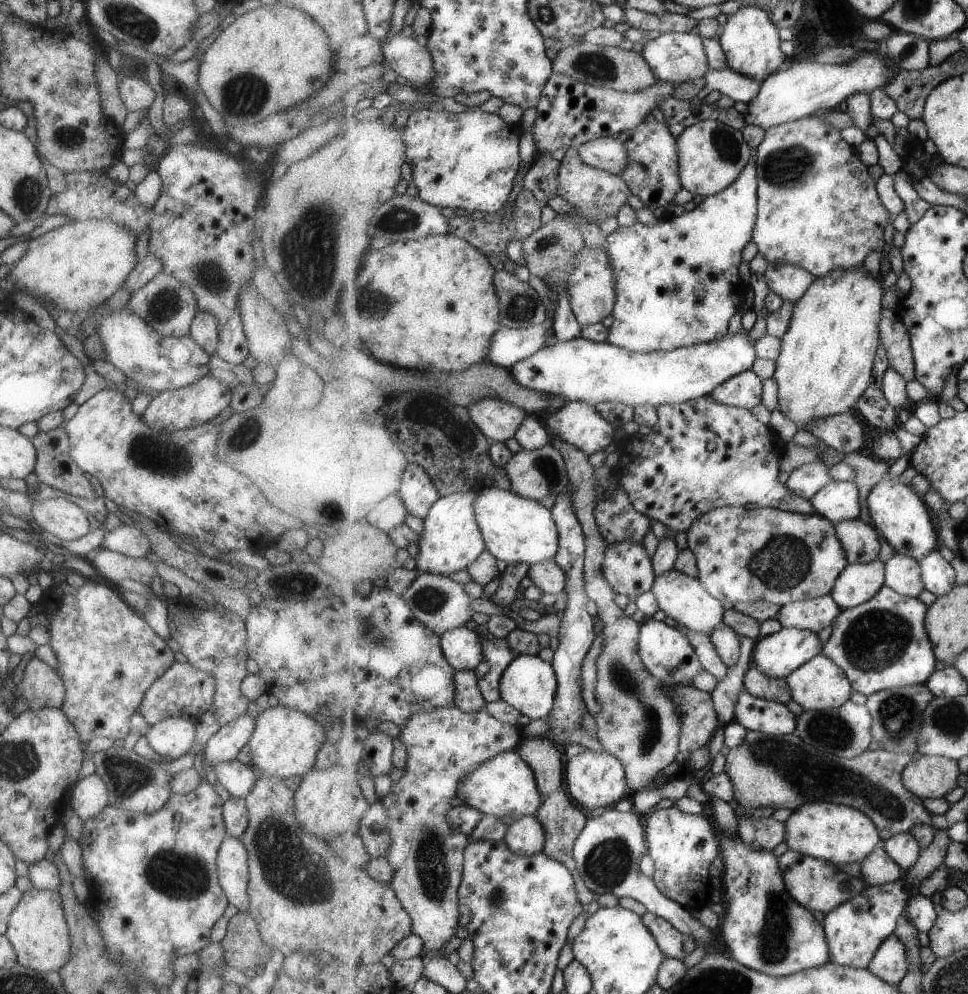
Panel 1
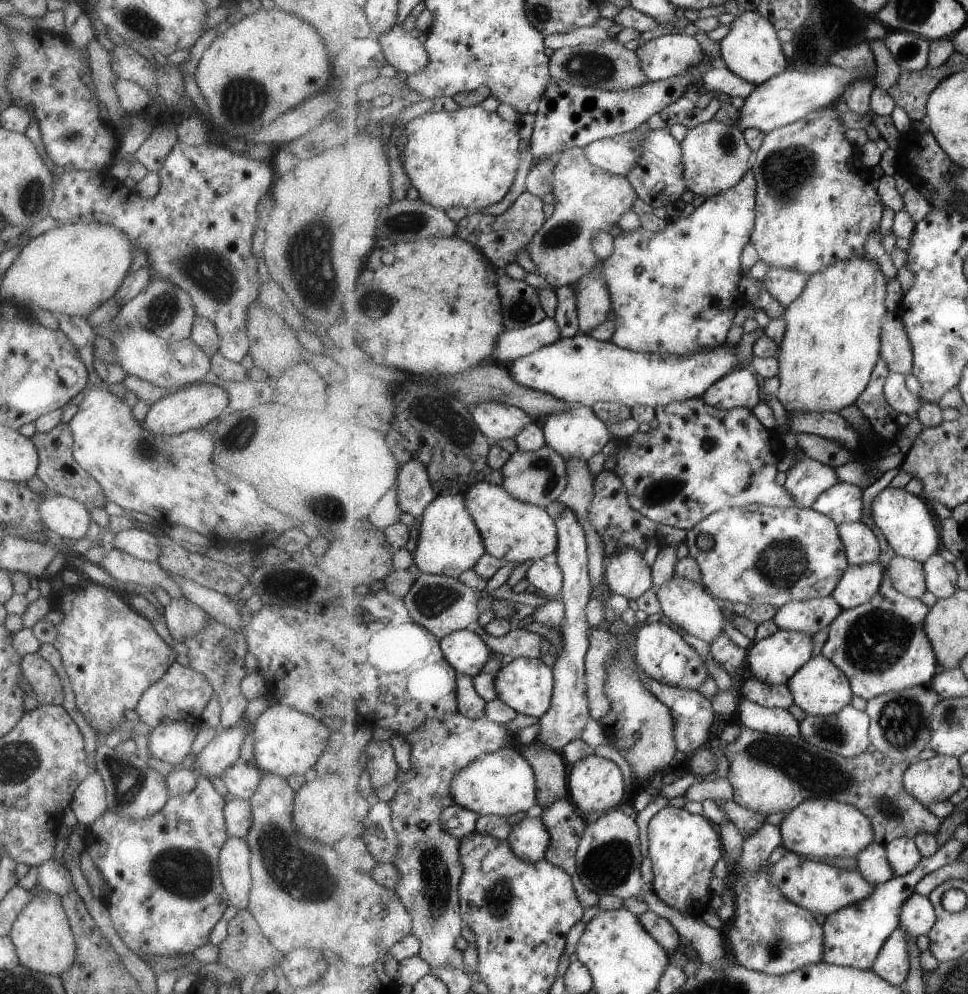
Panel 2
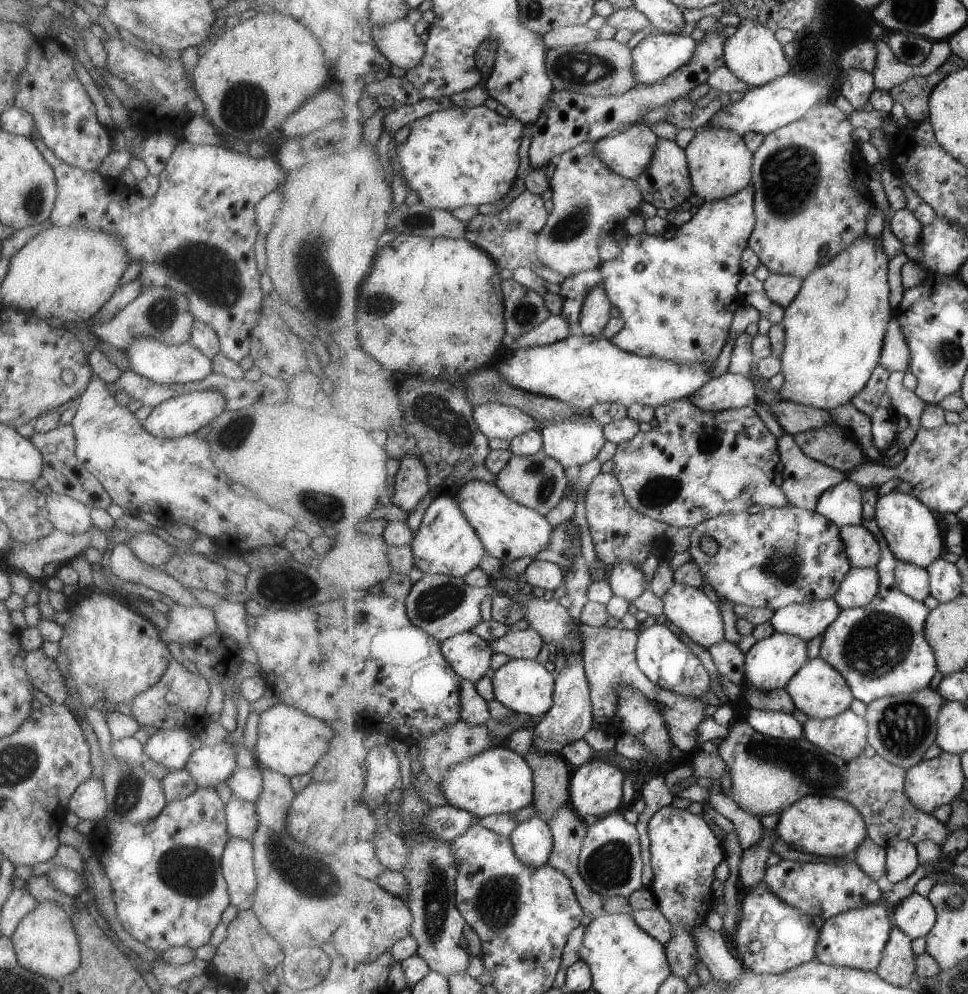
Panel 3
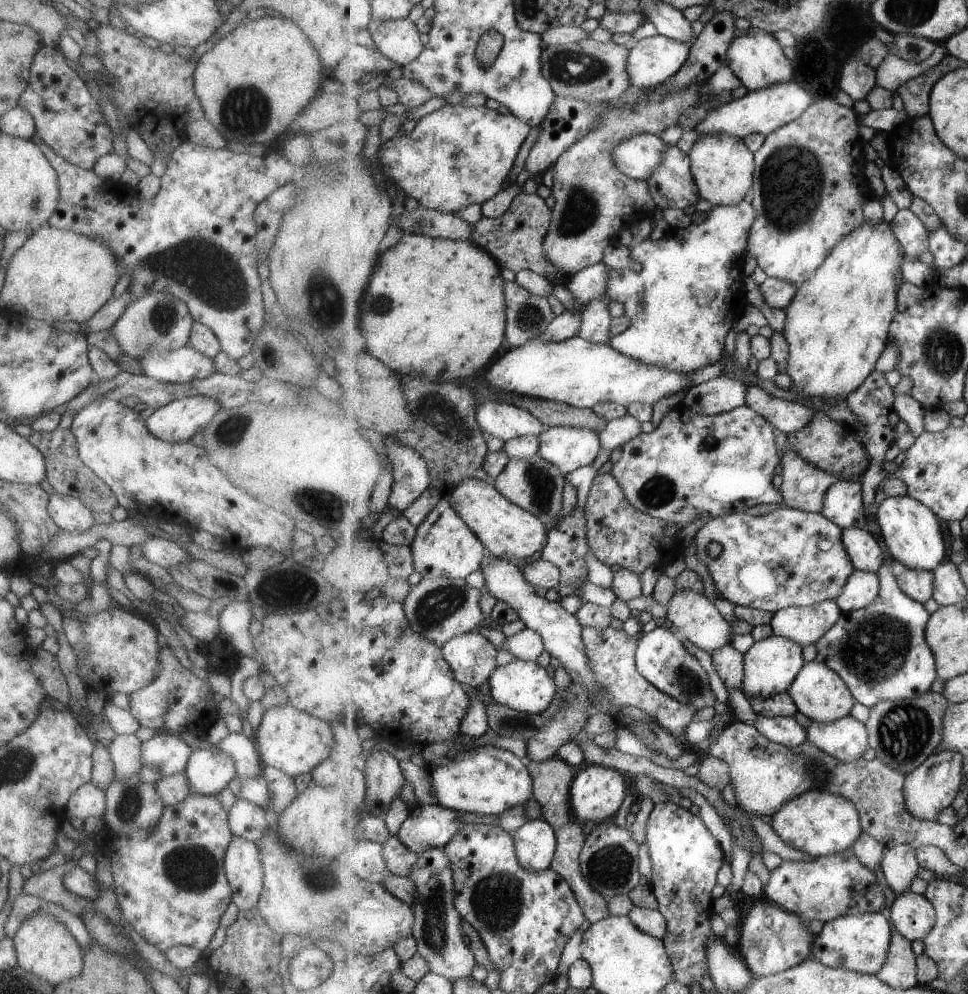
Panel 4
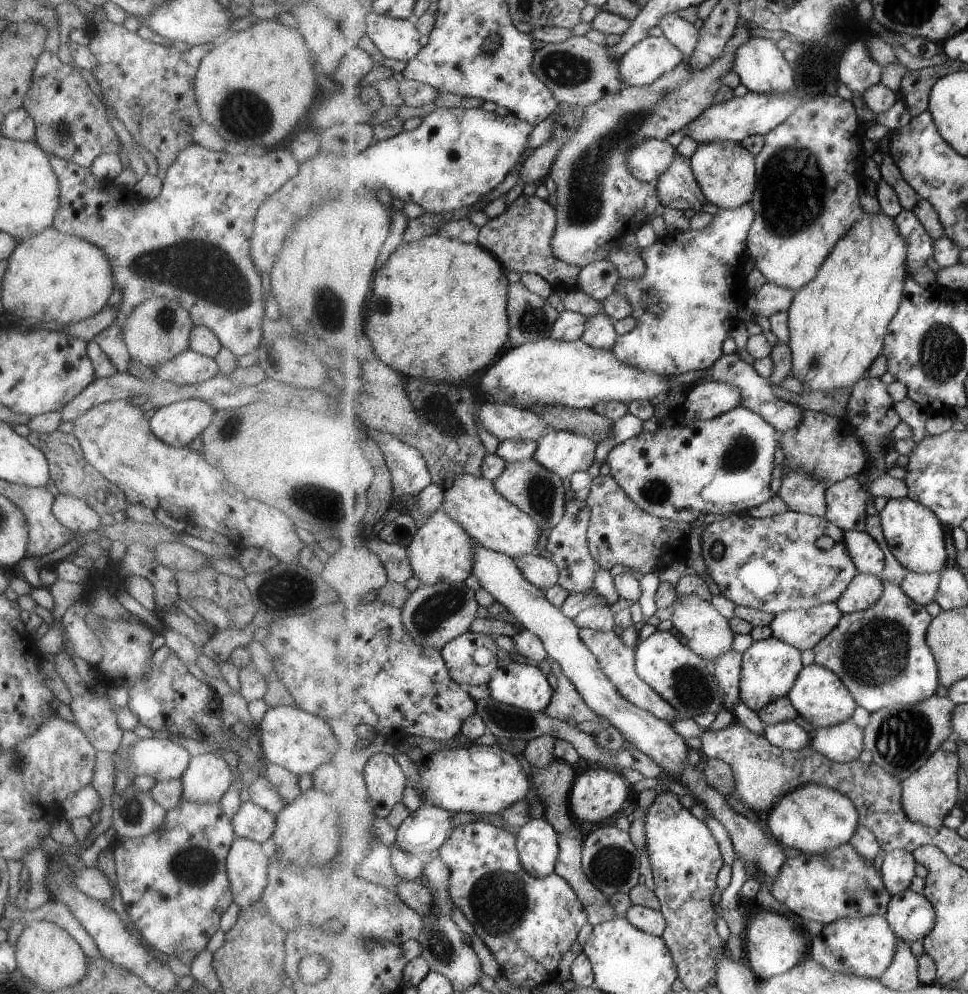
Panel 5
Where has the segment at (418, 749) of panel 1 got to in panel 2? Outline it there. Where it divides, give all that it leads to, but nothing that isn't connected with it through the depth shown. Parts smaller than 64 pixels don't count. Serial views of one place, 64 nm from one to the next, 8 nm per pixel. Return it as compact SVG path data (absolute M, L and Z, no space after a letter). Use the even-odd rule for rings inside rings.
M459 711L457 714L449 714L447 720L425 722L425 726L421 726L421 730L413 730L405 738L411 745L411 767L417 770L417 774L411 780L398 784L394 797L388 801L392 810L392 823L399 841L399 856L392 866L392 870L401 874L401 882L396 891L401 900L405 902L405 906L408 907L409 914L412 914L413 934L421 939L419 956L428 962L431 968L449 966L449 968L461 969L463 950L455 948L455 942L457 942L457 938L461 937L461 930L465 925L460 905L460 882L464 873L460 853L462 838L451 836L441 824L441 814L445 810L443 798L451 795L453 778L457 773L467 768L477 758L483 757L484 754L497 752L508 745L514 746L516 744L515 734L511 733L511 730L507 730L503 724L494 723L486 716L476 721L467 718Z

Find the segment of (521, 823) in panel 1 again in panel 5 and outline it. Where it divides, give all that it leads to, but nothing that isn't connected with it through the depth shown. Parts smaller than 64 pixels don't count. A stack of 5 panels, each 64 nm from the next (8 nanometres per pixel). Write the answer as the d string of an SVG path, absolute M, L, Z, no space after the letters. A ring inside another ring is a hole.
M533 819L518 832L517 848L529 874L545 878L556 872L560 861L560 836L552 823L545 819Z

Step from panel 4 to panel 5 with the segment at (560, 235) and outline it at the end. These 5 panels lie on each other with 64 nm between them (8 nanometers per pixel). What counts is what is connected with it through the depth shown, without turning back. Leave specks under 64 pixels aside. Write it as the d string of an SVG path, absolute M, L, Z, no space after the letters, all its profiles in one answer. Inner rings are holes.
M739 22L735 34L727 42L723 56L713 62L705 70L693 70L687 60L681 62L673 72L663 74L659 80L647 86L628 86L617 94L609 94L600 101L584 108L583 118L575 128L573 136L565 142L551 170L551 177L556 184L557 234L553 236L553 254L561 261L584 269L597 261L605 260L613 248L621 246L625 233L633 232L643 224L651 222L655 217L662 216L664 203L661 202L660 191L654 183L643 181L633 175L627 166L627 156L635 150L637 144L645 140L662 140L675 132L684 132L696 118L713 106L713 98L721 85L724 84L725 74L734 70L735 54L740 46L747 44L753 36L749 28Z

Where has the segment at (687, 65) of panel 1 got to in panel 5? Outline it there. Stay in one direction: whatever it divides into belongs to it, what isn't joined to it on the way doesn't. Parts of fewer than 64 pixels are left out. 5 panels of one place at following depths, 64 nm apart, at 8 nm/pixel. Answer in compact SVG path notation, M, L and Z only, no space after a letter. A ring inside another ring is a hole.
M649 35L649 38L635 44L621 59L619 74L623 78L623 89L653 84L686 60L683 50L679 50L665 35Z

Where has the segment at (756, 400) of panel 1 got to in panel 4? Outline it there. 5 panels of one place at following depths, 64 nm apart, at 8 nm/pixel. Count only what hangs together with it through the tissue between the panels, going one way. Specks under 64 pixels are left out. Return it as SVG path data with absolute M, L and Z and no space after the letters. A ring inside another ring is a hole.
M727 374L709 379L692 387L684 396L682 405L705 416L717 416L747 405L749 386Z

